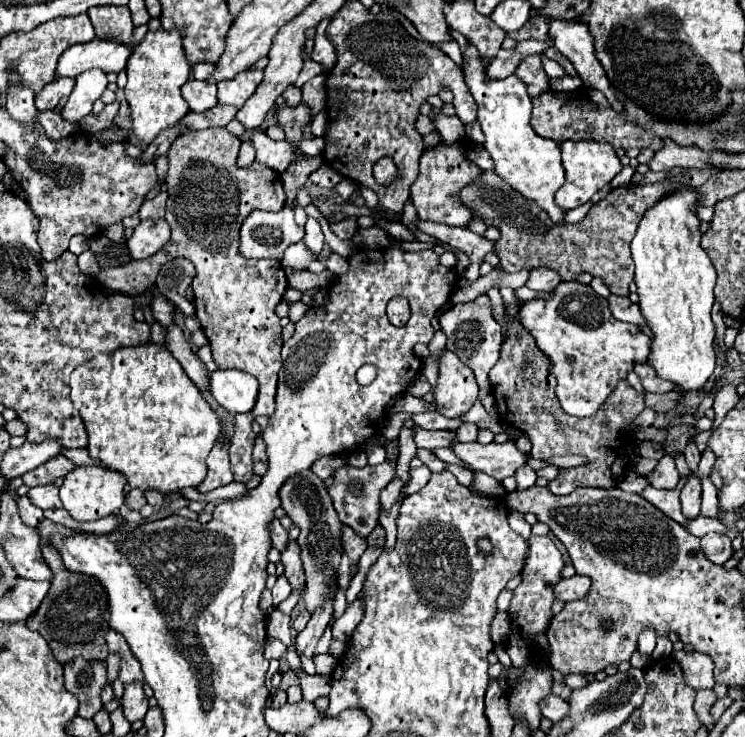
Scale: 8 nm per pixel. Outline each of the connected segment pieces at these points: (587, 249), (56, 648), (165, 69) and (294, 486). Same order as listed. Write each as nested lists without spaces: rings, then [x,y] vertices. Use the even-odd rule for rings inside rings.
[[[673,168],[667,172],[667,178],[663,182],[647,186],[629,184],[615,188],[603,200],[593,204],[587,216],[577,224],[555,224],[545,210],[509,188],[509,184],[505,184],[493,170],[485,170],[481,176],[463,186],[459,198],[473,216],[483,218],[485,226],[493,226],[501,232],[499,240],[495,242],[495,254],[499,256],[505,272],[545,266],[559,272],[561,280],[575,280],[577,274],[589,272],[591,276],[599,276],[607,284],[611,294],[627,296],[627,282],[633,282],[633,260],[629,244],[635,236],[637,224],[643,214],[663,196],[677,192],[677,188],[687,188],[683,184],[685,172],[687,170]]]
[[[43,520],[37,526],[39,534],[41,534],[41,550],[43,550],[43,558],[49,564],[49,568],[53,570],[55,578],[51,582],[51,590],[45,596],[41,610],[37,610],[29,620],[27,620],[27,628],[39,632],[53,656],[61,662],[67,664],[77,656],[83,656],[85,660],[93,662],[99,660],[103,662],[107,658],[107,646],[105,646],[105,634],[109,630],[107,622],[109,622],[109,610],[107,610],[107,600],[105,600],[105,590],[101,590],[101,586],[97,584],[97,580],[89,580],[87,576],[77,576],[73,572],[69,572],[63,564],[61,564],[61,556],[57,550],[53,550],[53,546],[47,542],[47,538],[51,534],[63,534],[63,536],[71,536],[73,530],[61,526],[61,524],[53,524],[51,520]]]
[[[163,28],[147,32],[129,56],[125,72],[125,98],[133,116],[133,136],[147,146],[161,130],[177,124],[177,120],[189,112],[189,106],[181,96],[181,86],[191,78],[191,64],[185,56],[179,32]]]
[[[311,470],[291,476],[281,486],[279,498],[281,498],[281,508],[301,528],[297,542],[301,546],[301,558],[303,558],[305,576],[307,576],[307,588],[303,598],[305,598],[307,610],[313,612],[313,608],[317,608],[317,604],[321,602],[321,592],[325,592],[325,580],[329,580],[329,576],[335,574],[341,562],[341,522],[333,508],[327,486]]]

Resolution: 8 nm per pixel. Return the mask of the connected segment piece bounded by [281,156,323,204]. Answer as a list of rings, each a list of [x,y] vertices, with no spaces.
[[[315,156],[315,158],[307,158],[307,160],[299,160],[295,166],[291,166],[283,176],[283,186],[285,186],[285,192],[287,192],[287,204],[293,202],[297,190],[307,182],[309,174],[313,170],[317,170],[319,166],[323,164],[323,158],[321,156]]]

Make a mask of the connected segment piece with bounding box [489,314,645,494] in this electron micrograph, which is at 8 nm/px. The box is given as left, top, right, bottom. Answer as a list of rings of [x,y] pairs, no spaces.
[[[519,314],[515,320],[507,320],[507,338],[501,346],[501,358],[489,372],[489,382],[493,386],[493,396],[497,402],[497,412],[503,422],[513,424],[517,430],[529,436],[533,442],[533,458],[551,458],[563,454],[581,454],[589,464],[581,468],[561,470],[561,476],[553,480],[547,488],[553,494],[571,494],[575,488],[593,486],[593,488],[613,488],[619,484],[619,478],[625,472],[629,462],[627,446],[631,440],[621,440],[621,428],[643,412],[643,396],[621,380],[617,388],[609,394],[605,404],[589,418],[575,418],[561,412],[555,396],[555,376],[549,372],[549,358],[537,348],[533,336],[523,328]]]

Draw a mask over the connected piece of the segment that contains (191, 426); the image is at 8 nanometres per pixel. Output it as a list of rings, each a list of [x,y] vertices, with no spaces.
[[[147,342],[141,346],[119,348],[111,354],[97,354],[93,360],[71,372],[69,386],[71,402],[81,414],[89,436],[87,452],[91,458],[123,472],[133,488],[177,492],[181,488],[195,488],[201,484],[207,472],[205,460],[217,442],[221,422],[165,346]]]

